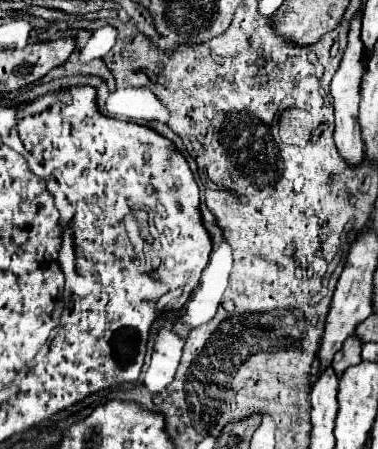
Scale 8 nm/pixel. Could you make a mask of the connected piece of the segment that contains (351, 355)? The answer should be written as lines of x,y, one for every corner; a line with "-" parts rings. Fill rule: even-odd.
356,334
346,338
346,342
342,344
342,348
338,350
338,354
332,360
332,366
334,366
336,374
342,374
342,370
346,370
348,366
358,364
362,360
360,352
362,352
362,340
356,338

